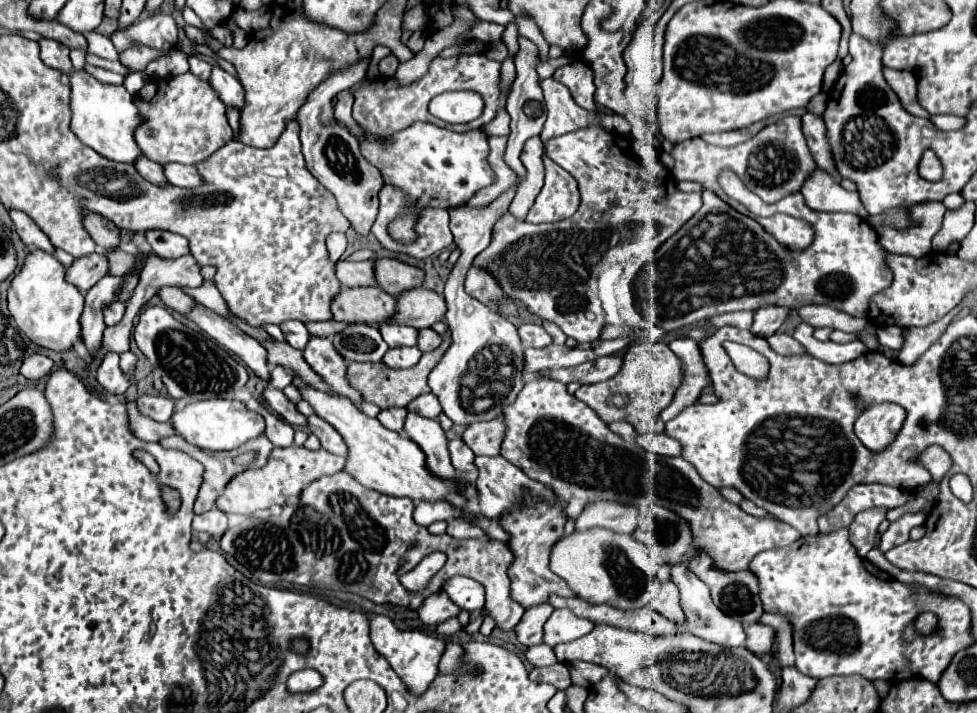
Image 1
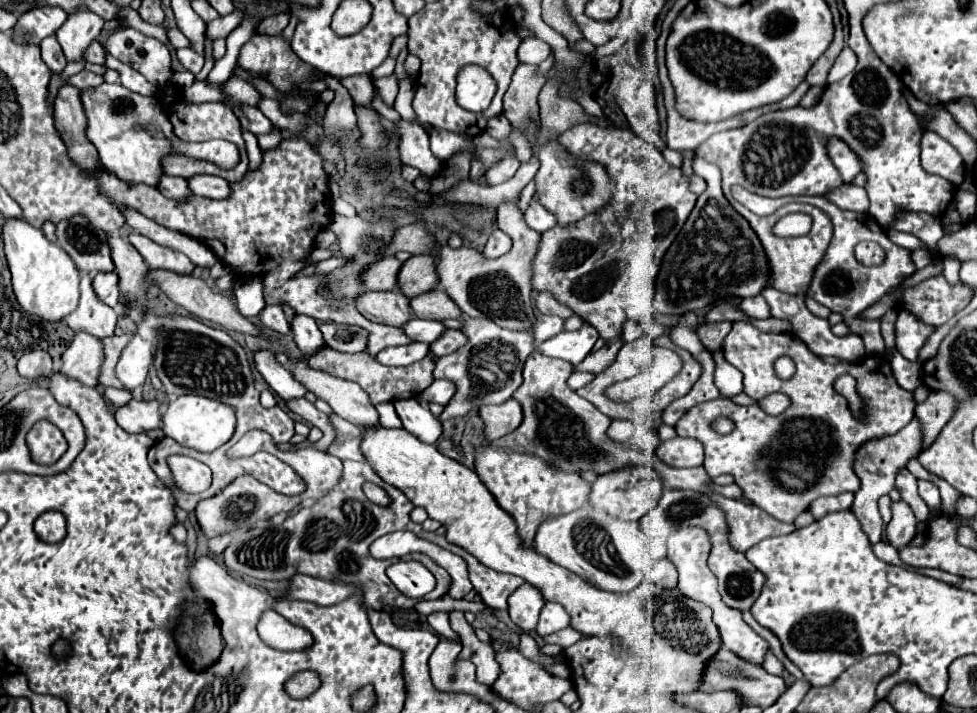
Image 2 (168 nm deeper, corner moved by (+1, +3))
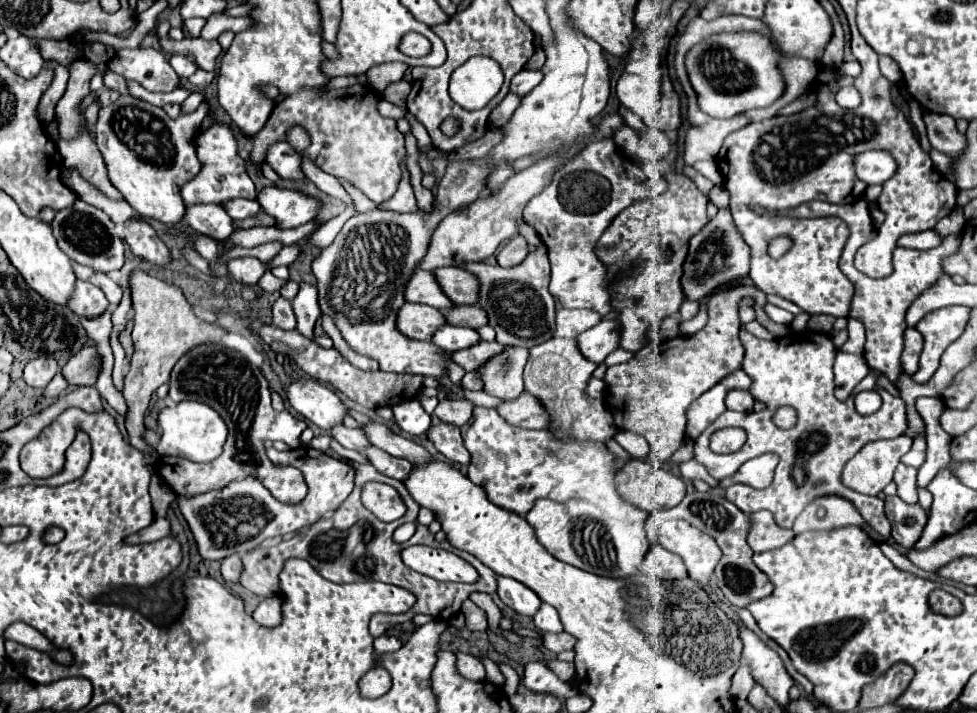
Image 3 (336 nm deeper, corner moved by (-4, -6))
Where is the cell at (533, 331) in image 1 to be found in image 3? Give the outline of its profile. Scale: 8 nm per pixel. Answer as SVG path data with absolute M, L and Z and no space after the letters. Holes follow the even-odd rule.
M560 308L558 314L556 314L556 332L554 332L554 336L558 336L558 338L578 336L580 332L596 326L600 320L602 320L602 316L598 316L598 312Z

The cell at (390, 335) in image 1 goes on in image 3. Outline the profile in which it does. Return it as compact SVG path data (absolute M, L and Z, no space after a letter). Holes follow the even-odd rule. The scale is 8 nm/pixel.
M442 326L438 328L438 332L434 334L432 342L448 352L458 352L464 348L470 348L474 344L480 342L480 334L472 328L458 328L458 326Z

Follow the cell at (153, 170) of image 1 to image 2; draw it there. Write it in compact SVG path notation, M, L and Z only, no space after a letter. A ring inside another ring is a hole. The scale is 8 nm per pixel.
M165 173L161 175L157 189L165 197L171 197L171 199L181 199L181 197L187 197L191 193L185 179L177 179L177 177L171 177L171 175L165 175Z

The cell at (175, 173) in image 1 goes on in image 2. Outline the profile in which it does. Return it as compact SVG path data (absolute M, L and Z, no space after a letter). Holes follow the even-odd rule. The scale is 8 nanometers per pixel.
M193 175L193 179L189 179L189 189L209 199L225 199L229 195L229 183L215 175Z

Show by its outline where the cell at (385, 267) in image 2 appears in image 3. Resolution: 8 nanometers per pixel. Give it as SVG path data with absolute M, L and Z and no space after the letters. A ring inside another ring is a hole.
M416 270L414 276L410 278L406 292L404 292L408 302L420 302L434 306L438 310L450 310L454 308L454 302L442 292L436 276L426 270Z

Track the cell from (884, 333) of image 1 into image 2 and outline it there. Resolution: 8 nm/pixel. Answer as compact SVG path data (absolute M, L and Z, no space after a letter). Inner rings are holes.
M901 311L897 321L895 321L895 347L897 351L909 359L909 361L919 361L917 353L923 347L925 339L931 335L933 327L925 325L917 317L913 317L907 311Z

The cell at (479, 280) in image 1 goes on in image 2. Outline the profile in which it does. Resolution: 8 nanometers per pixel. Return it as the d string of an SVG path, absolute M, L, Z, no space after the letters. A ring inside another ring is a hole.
M495 229L495 231L491 233L485 249L483 249L483 255L485 255L487 259L495 259L495 257L505 255L505 253L509 251L509 247L511 247L511 237L505 235L503 231Z

